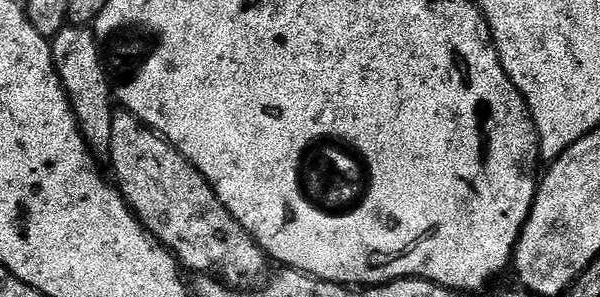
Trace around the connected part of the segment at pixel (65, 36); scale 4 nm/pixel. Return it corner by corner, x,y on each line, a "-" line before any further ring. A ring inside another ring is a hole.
68,26
51,41
51,53
57,74
61,78
63,88
71,103
73,114
77,118
79,128
87,139
88,148
96,157
108,155
113,138
113,118
116,109
113,104
113,89
107,74
105,61
101,51
101,41
90,27

